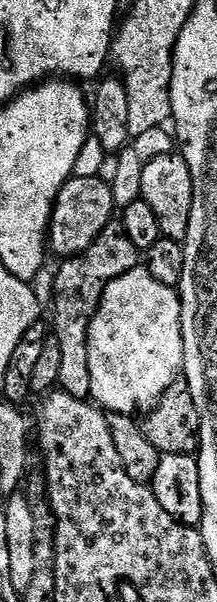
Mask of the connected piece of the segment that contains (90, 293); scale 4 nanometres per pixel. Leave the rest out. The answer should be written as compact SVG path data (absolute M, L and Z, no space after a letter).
M112 222L97 234L93 246L80 256L69 256L62 261L59 273L55 276L55 313L49 319L53 329L53 339L61 346L61 372L58 387L73 398L88 399L91 394L89 378L89 326L101 306L101 298L109 286L121 274L140 267L141 254L137 246L125 234L121 222Z

